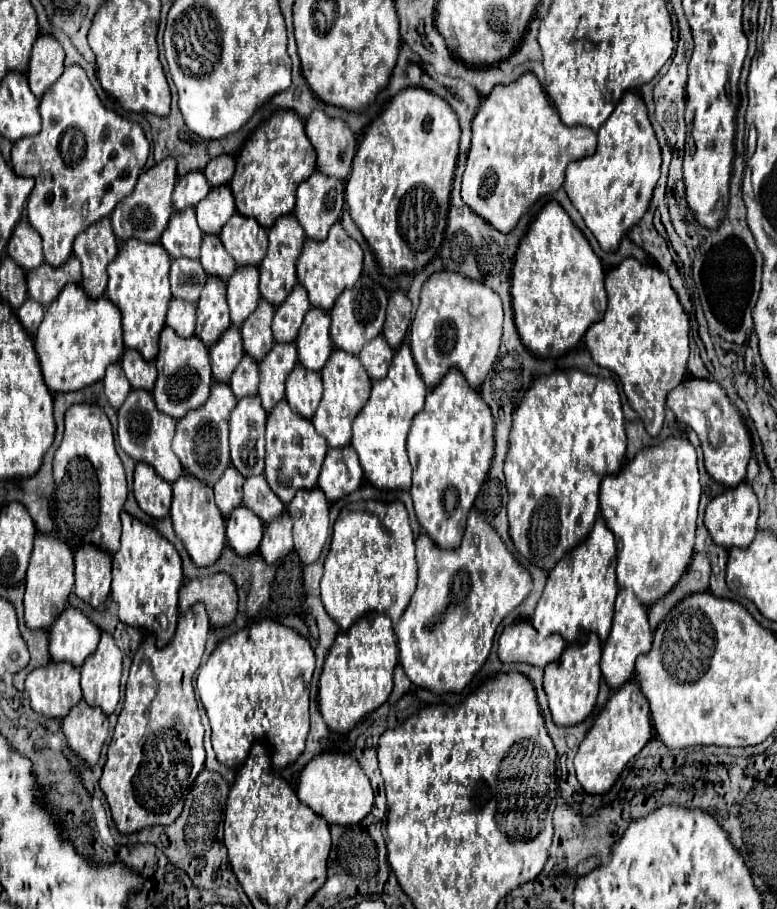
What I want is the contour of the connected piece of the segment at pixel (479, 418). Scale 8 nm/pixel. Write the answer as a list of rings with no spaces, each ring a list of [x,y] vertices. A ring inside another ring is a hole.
[[[450,369],[444,379],[436,385],[436,389],[432,387],[426,395],[426,407],[414,415],[412,419],[412,427],[410,427],[410,433],[408,433],[408,457],[410,457],[410,465],[412,465],[412,489],[410,489],[410,495],[414,499],[414,509],[416,509],[416,517],[422,525],[422,529],[432,537],[432,541],[436,541],[436,545],[444,545],[444,547],[452,547],[452,545],[458,545],[460,543],[460,537],[464,535],[464,525],[466,525],[466,517],[468,517],[468,511],[470,507],[474,505],[474,499],[488,475],[488,469],[490,469],[490,463],[492,463],[492,457],[494,457],[494,419],[492,419],[492,413],[490,413],[490,407],[486,405],[486,401],[482,399],[482,395],[472,389],[466,381],[464,381],[464,375],[458,371],[458,369]]]

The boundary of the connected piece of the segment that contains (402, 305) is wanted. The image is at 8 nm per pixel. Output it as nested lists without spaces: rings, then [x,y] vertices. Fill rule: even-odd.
[[[396,289],[390,299],[388,299],[388,313],[386,313],[386,323],[384,323],[384,337],[392,349],[396,349],[410,327],[412,315],[410,315],[412,303],[408,301],[406,293],[402,289]]]

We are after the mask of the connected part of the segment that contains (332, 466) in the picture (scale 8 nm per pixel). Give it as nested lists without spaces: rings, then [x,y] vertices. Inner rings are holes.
[[[352,445],[338,449],[330,447],[318,477],[318,487],[324,491],[328,501],[336,501],[356,491],[362,483],[362,477],[364,473]]]

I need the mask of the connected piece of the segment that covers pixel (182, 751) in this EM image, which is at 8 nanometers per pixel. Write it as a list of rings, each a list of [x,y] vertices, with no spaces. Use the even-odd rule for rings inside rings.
[[[196,603],[188,613],[180,615],[176,633],[168,645],[156,647],[154,635],[146,635],[134,655],[126,683],[124,707],[118,715],[114,735],[108,745],[104,773],[100,777],[100,789],[106,795],[114,825],[120,833],[134,833],[154,825],[170,825],[180,815],[196,775],[204,769],[204,727],[198,715],[192,677],[200,667],[208,631],[210,619],[206,607],[202,603]]]

